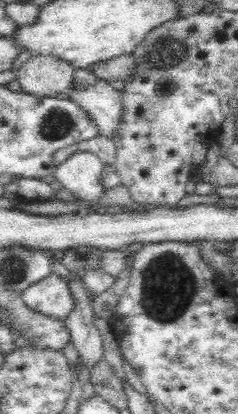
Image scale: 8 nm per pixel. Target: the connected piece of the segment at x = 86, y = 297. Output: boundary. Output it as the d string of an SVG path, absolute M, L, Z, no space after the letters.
M69 280L69 284L75 299L75 306L64 322L70 330L71 341L79 353L80 363L90 370L104 359L104 354L102 354L104 345L98 328L93 324L94 313L90 293L82 281Z

